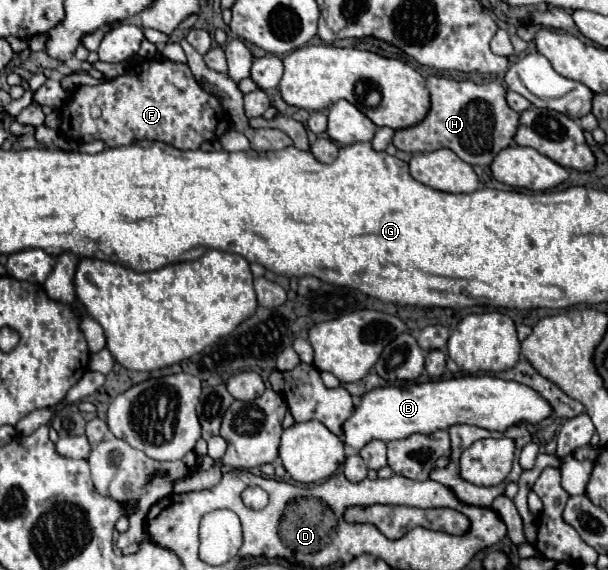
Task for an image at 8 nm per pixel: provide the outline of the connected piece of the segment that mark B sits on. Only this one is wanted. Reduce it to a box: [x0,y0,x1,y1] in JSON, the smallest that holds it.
[344,375,552,449]

